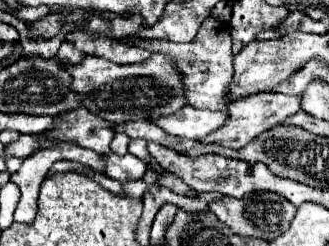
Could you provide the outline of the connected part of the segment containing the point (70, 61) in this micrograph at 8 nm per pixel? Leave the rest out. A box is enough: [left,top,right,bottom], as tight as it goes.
[56,41,86,65]

